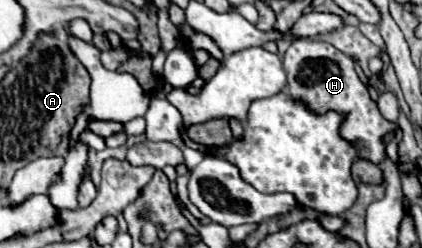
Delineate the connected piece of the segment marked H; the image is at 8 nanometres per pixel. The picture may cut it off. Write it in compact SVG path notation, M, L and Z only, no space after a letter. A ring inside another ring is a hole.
M299 38L291 42L289 50L285 52L283 70L287 74L291 98L303 102L303 106L315 114L327 114L327 110L335 110L343 116L339 134L357 148L357 158L369 160L373 164L381 164L387 158L385 136L397 132L399 126L381 116L377 102L369 96L367 86L357 78L355 62L349 56L323 40Z

